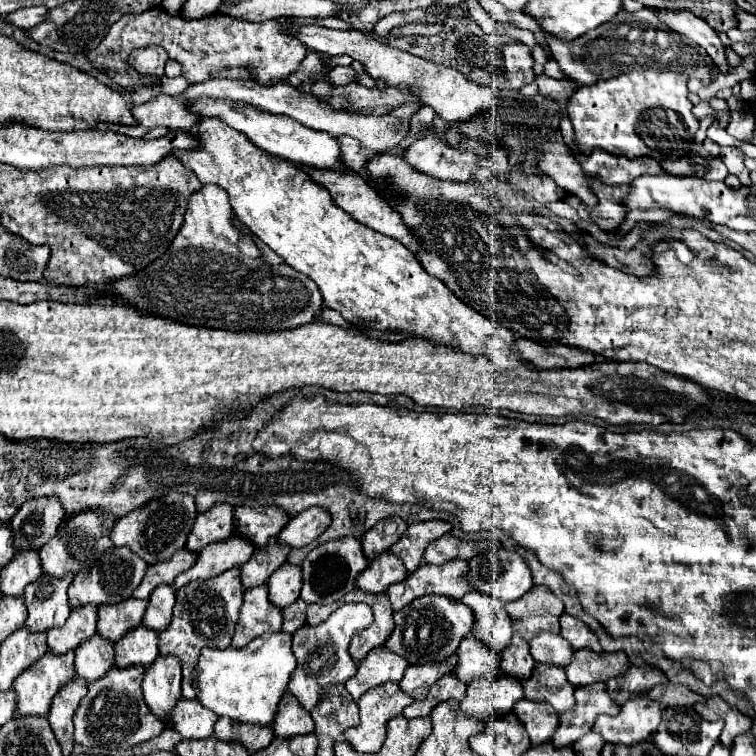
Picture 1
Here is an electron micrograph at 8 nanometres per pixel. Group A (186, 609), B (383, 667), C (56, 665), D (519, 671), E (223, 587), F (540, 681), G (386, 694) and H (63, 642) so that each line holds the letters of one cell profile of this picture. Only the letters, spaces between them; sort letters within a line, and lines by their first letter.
A E
B
C
D
F
G
H

